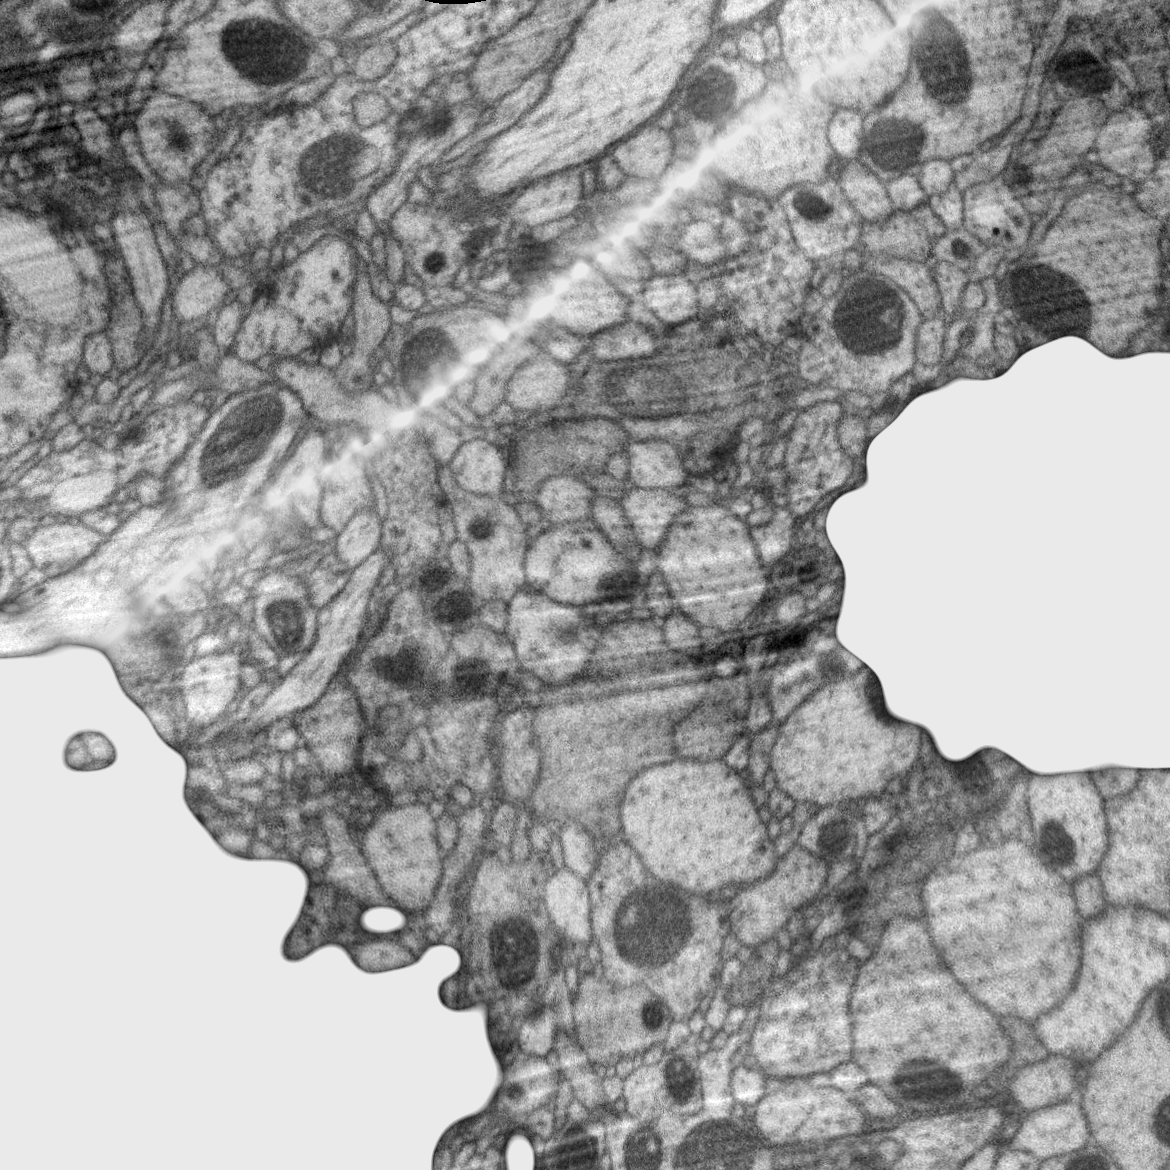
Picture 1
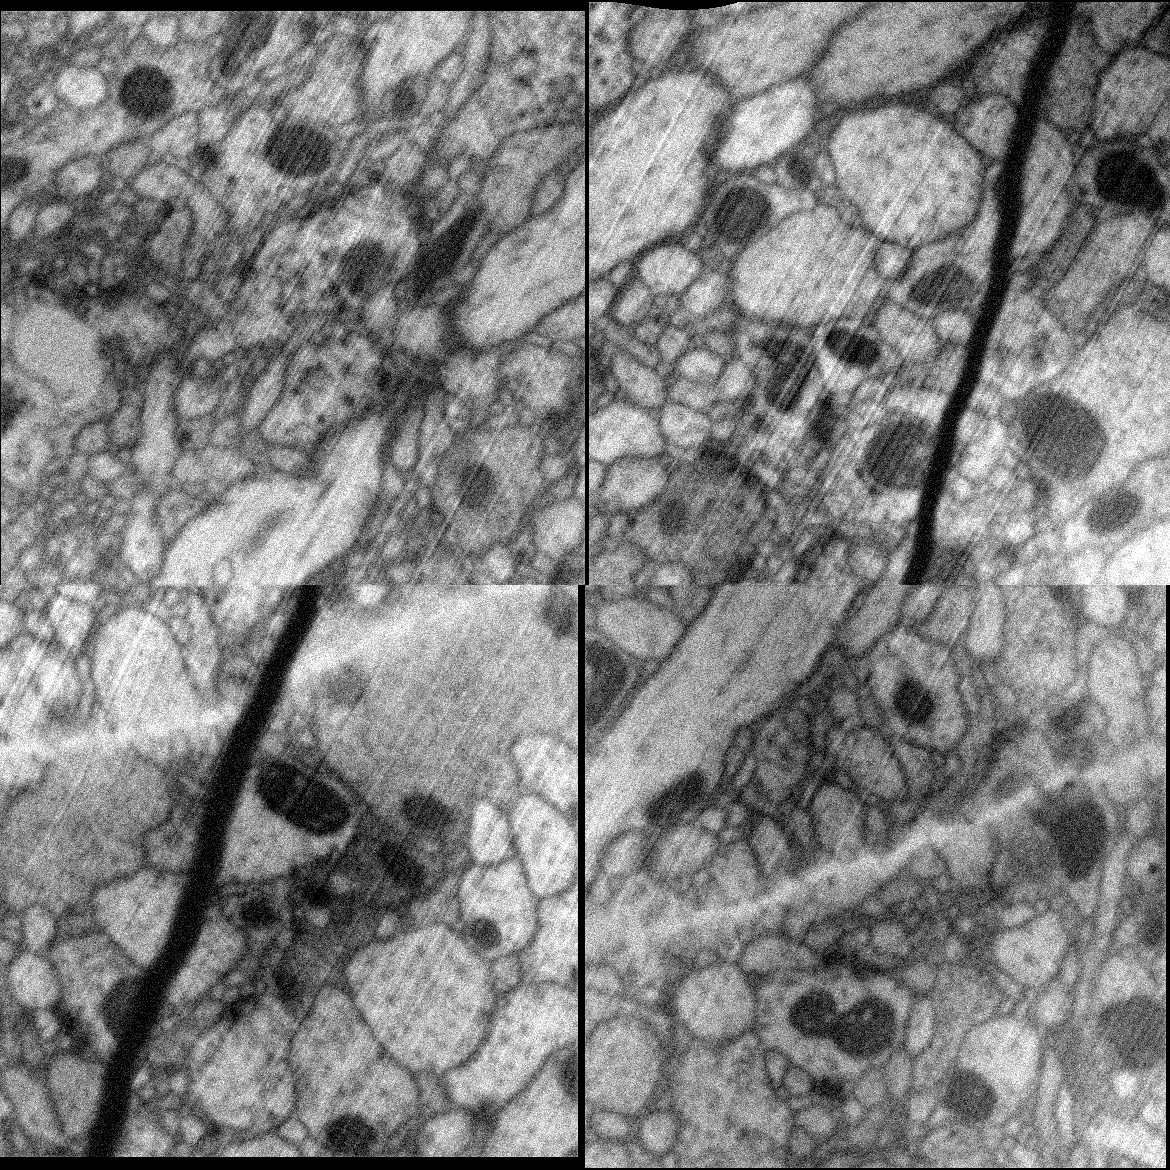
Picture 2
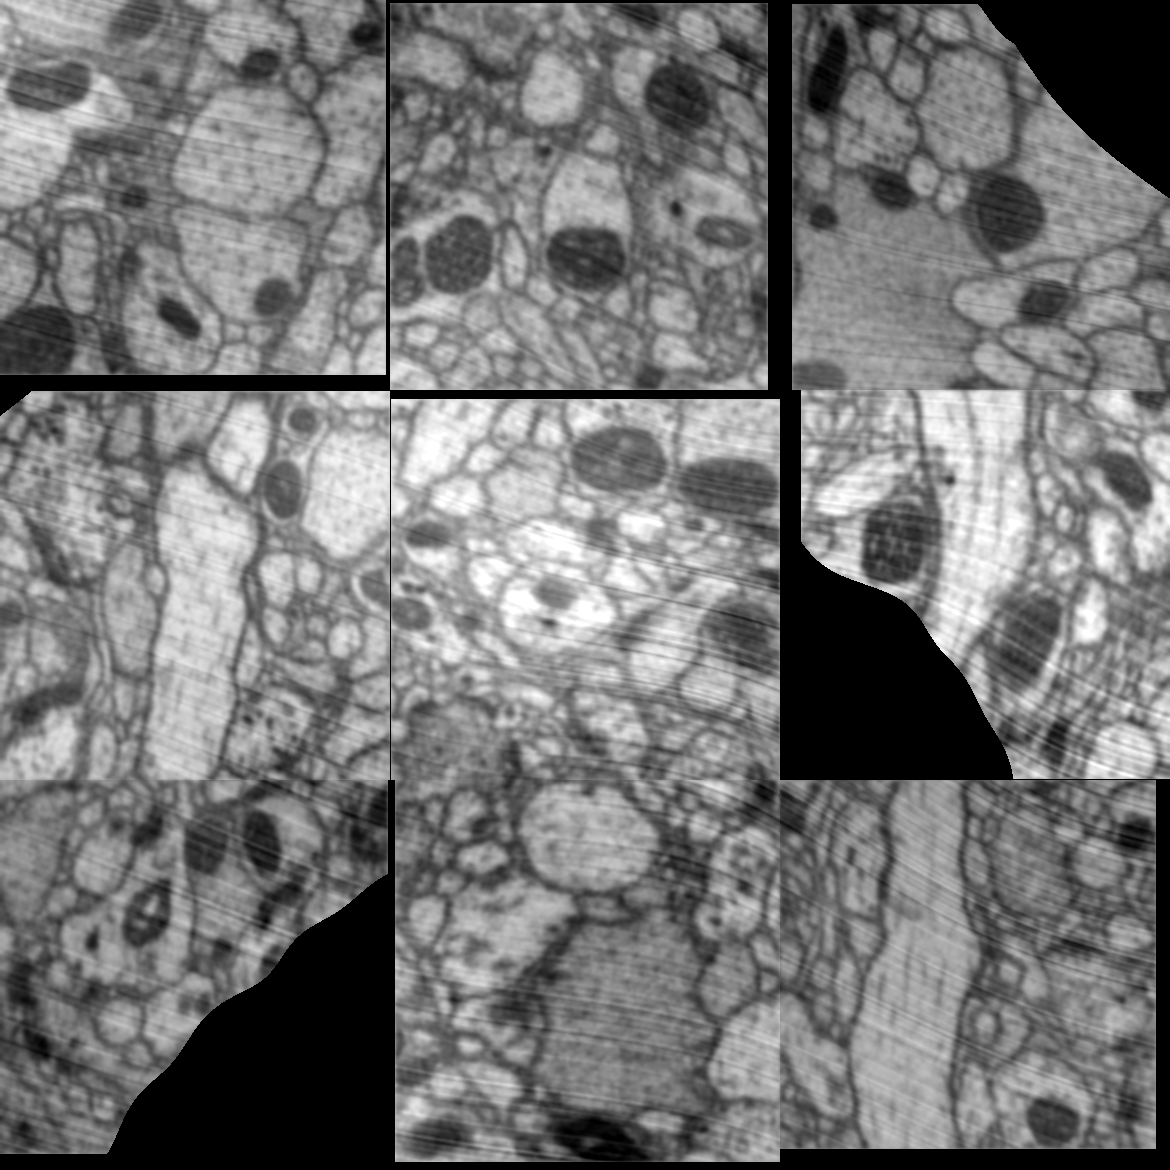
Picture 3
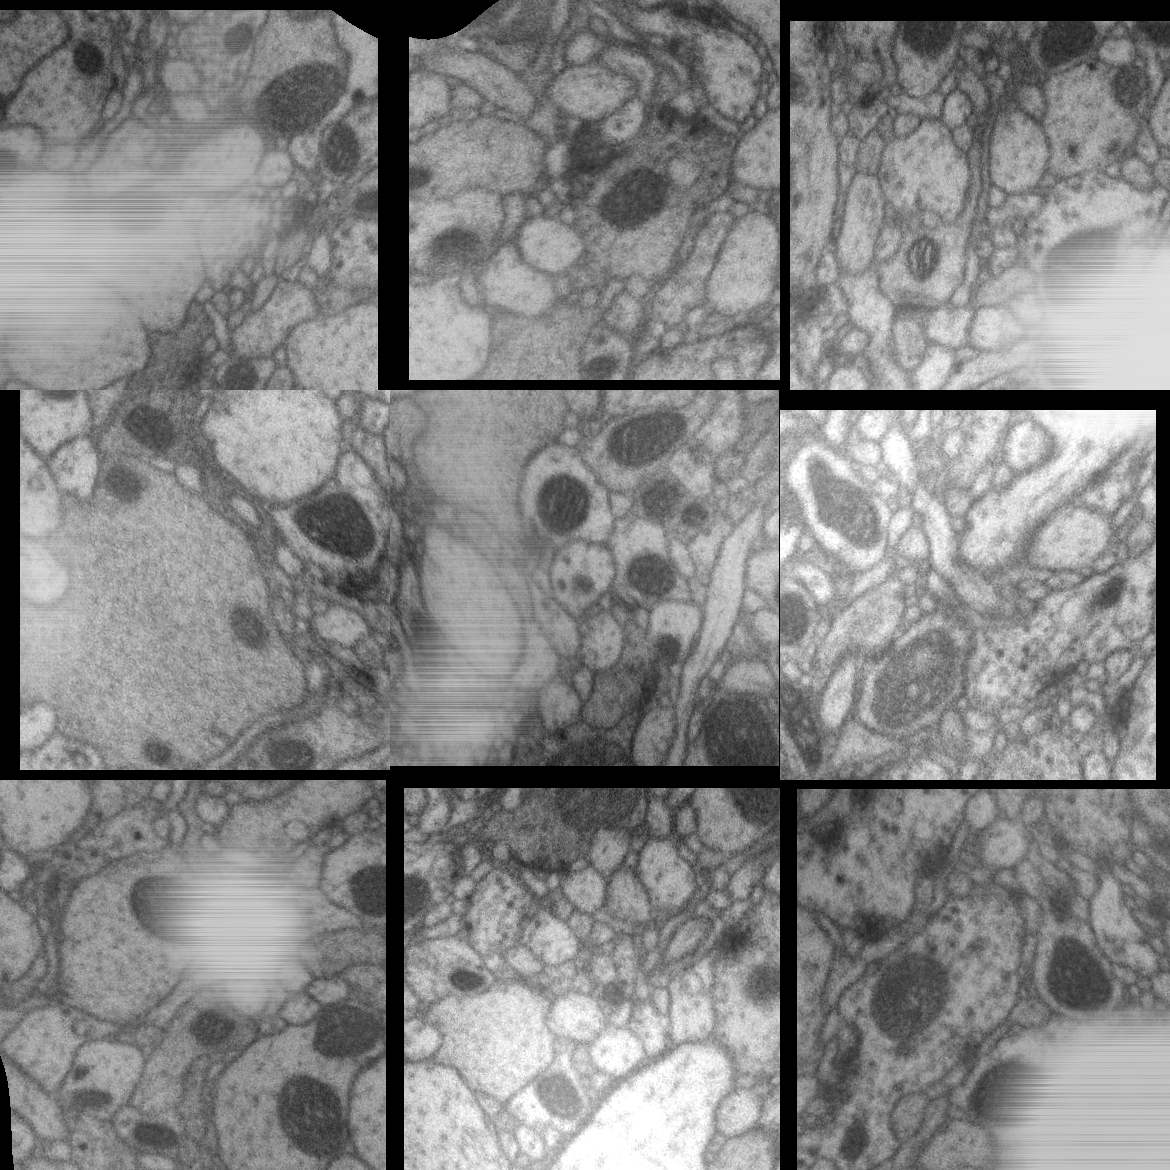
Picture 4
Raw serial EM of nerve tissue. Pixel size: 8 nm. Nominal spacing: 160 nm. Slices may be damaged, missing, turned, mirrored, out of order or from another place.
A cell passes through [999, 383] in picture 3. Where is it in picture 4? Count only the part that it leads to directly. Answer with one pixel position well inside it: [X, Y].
[75, 465]

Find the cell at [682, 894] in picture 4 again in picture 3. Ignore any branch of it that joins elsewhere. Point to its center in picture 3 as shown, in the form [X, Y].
[356, 730]

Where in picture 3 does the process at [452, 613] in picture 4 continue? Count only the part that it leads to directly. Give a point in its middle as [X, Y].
[584, 835]

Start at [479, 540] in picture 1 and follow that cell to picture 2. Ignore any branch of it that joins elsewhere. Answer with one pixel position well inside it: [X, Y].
[1115, 682]

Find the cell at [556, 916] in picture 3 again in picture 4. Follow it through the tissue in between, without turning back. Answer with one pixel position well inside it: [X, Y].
[580, 571]

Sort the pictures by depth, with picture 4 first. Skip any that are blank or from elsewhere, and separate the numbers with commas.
4, 1, 2, 3

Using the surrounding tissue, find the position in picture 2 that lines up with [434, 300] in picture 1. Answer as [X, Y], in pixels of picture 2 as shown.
[482, 419]

